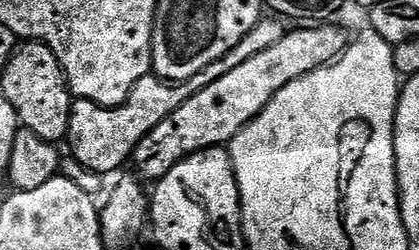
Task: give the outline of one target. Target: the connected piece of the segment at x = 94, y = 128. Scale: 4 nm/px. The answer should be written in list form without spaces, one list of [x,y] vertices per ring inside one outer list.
[[[276,16],[261,17],[259,24],[250,32],[246,32],[246,36],[242,36],[242,40],[238,40],[238,44],[230,48],[230,52],[226,52],[222,60],[214,60],[214,64],[190,76],[190,80],[185,82],[167,83],[164,79],[155,76],[138,80],[138,84],[134,84],[130,96],[121,106],[99,106],[97,102],[91,102],[85,98],[75,99],[70,112],[66,139],[66,146],[72,149],[69,150],[71,157],[76,158],[78,164],[94,171],[95,174],[107,176],[114,173],[123,162],[127,163],[131,159],[132,153],[136,151],[136,145],[150,131],[158,128],[158,124],[162,124],[162,120],[166,120],[166,116],[170,116],[174,108],[182,108],[182,104],[186,104],[186,100],[190,100],[194,92],[202,92],[206,84],[214,84],[214,80],[219,80],[221,76],[226,76],[226,72],[238,68],[238,64],[250,60],[250,56],[258,56],[258,52],[270,48],[270,44],[278,44],[278,40],[282,40],[282,36],[286,33],[286,26],[283,24],[285,25]]]

